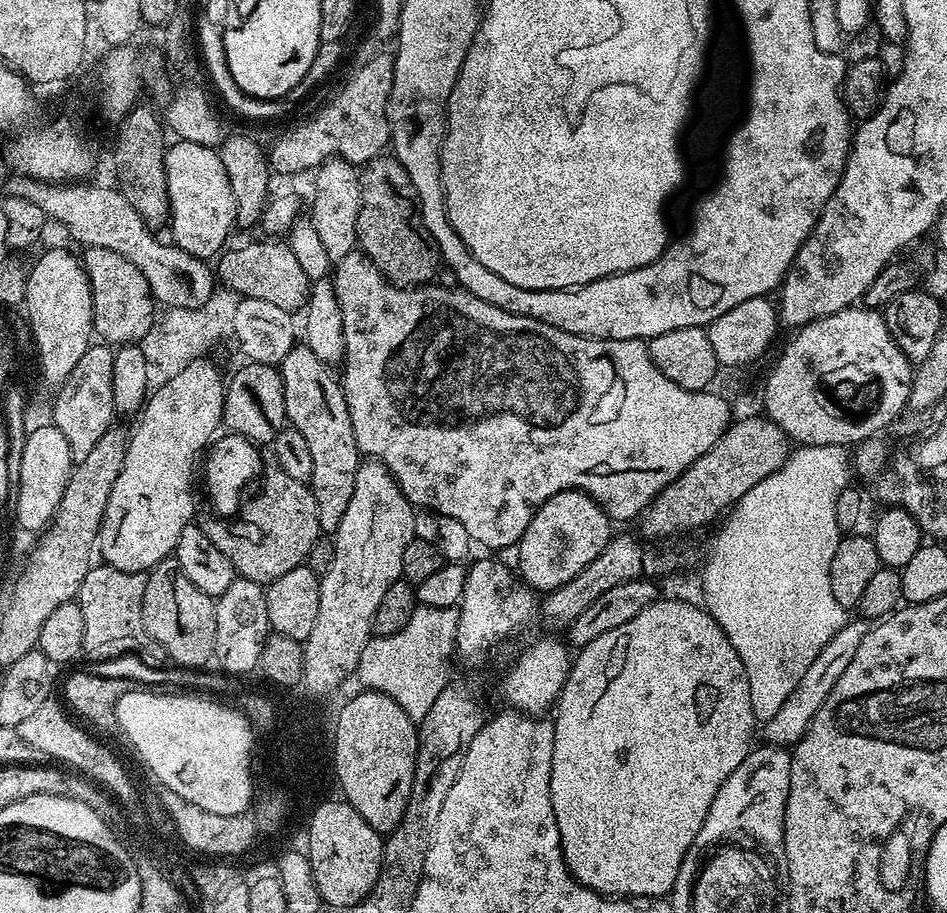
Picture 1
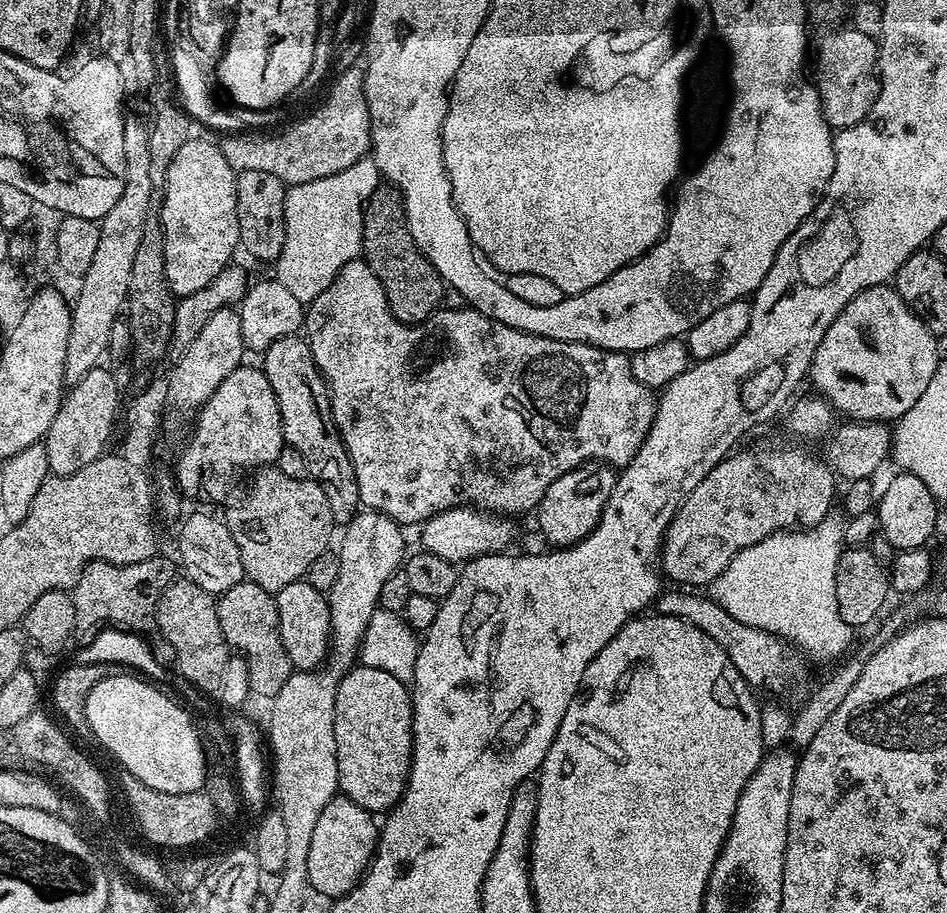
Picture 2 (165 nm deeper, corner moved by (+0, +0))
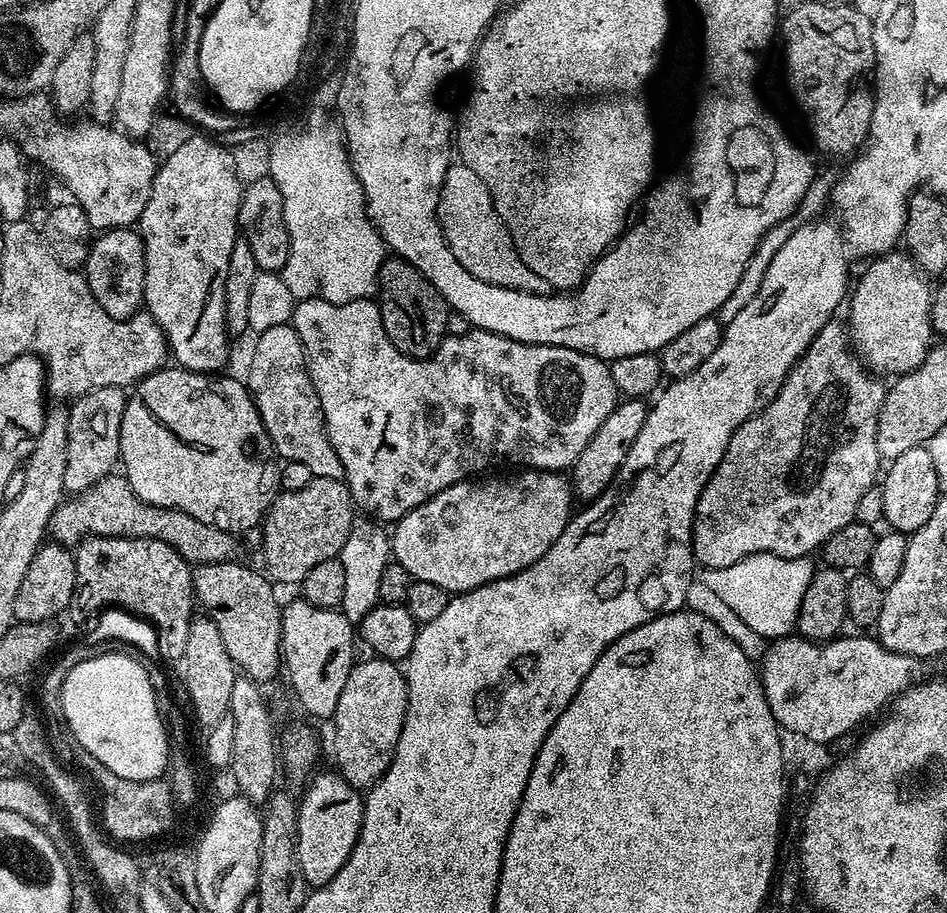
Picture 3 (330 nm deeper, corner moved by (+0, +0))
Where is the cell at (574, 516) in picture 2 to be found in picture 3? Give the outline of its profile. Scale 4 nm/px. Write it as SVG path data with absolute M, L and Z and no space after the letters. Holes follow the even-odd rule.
M621 399L610 418L606 418L606 422L598 426L598 434L594 434L590 442L586 442L586 450L578 454L576 463L570 469L572 490L579 499L581 496L584 502L597 500L616 479L616 472L622 466L622 462L626 462L626 454L630 454L630 446L634 446L634 438L638 438L638 430L642 430L646 422L648 409L649 405L643 399Z

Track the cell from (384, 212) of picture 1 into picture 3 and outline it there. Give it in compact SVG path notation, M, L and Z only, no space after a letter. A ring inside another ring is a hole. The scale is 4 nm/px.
M387 257L380 268L378 303L382 314L382 326L390 342L394 342L396 349L410 358L424 360L427 356L433 356L444 337L448 335L448 305L444 303L438 290L434 290L432 283L417 268L410 266L410 262L400 257Z

